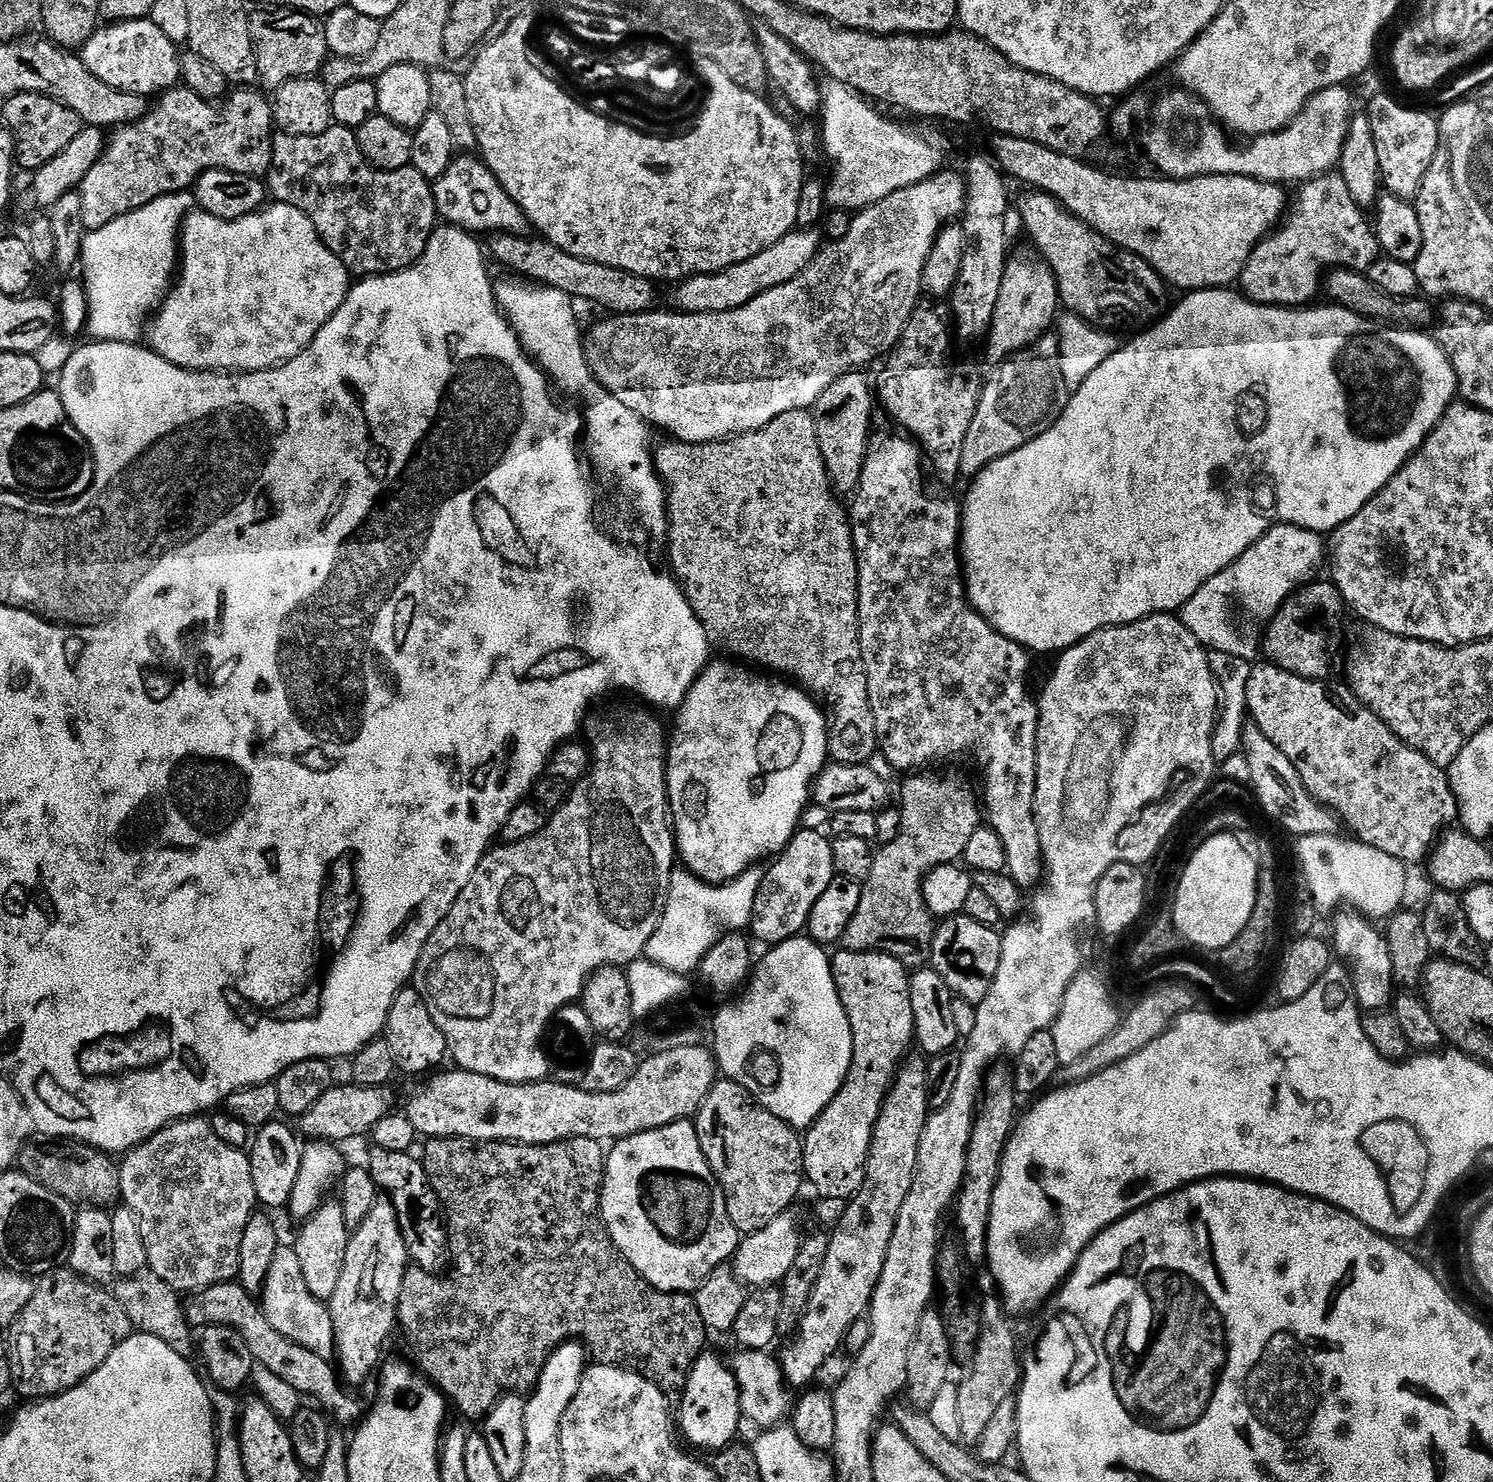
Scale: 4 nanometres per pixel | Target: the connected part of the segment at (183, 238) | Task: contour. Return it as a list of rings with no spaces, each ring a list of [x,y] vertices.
[[[272,202],[261,208],[259,212],[237,220],[223,220],[214,218],[208,212],[192,210],[185,215],[180,229],[178,279],[173,283],[168,295],[164,297],[155,313],[150,327],[147,329],[146,340],[152,351],[158,353],[162,358],[166,358],[166,362],[174,362],[174,366],[182,366],[191,372],[239,374],[278,368],[287,360],[293,360],[302,350],[306,350],[306,346],[310,346],[310,342],[314,342],[318,330],[322,330],[322,326],[326,326],[326,322],[330,322],[330,318],[334,318],[336,311],[346,302],[349,287],[348,267],[325,246],[318,230],[314,230],[314,222],[310,222],[310,218],[306,218],[306,214],[302,214],[302,210],[298,210],[294,206]]]

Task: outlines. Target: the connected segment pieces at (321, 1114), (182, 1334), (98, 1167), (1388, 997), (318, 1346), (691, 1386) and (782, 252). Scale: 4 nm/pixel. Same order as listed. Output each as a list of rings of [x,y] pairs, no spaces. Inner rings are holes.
[[[355,1082],[348,1084],[337,1083],[306,1114],[298,1117],[298,1132],[301,1137],[309,1141],[326,1140],[341,1142],[340,1140],[356,1140],[359,1136],[367,1137],[397,1107],[395,1087],[392,1086],[362,1086]]]
[[[145,1270],[133,1276],[121,1276],[115,1281],[114,1295],[126,1310],[133,1329],[146,1336],[157,1336],[178,1354],[191,1357],[194,1352],[194,1329],[184,1313],[185,1301],[181,1293],[171,1288],[158,1274]]]
[[[52,1138],[47,1142],[29,1142],[20,1151],[18,1168],[34,1178],[34,1182],[69,1200],[73,1206],[108,1210],[121,1203],[119,1163],[109,1153],[92,1148],[79,1138]]]
[[[1340,910],[1335,913],[1336,921],[1332,924],[1332,936],[1330,935],[1330,944],[1334,949],[1335,955],[1346,965],[1346,972],[1350,977],[1352,993],[1356,995],[1356,1003],[1360,1005],[1364,1012],[1378,1012],[1387,1009],[1394,999],[1394,993],[1398,985],[1394,978],[1394,966],[1390,962],[1390,946],[1388,945],[1385,933],[1380,932],[1375,923],[1368,917],[1360,915],[1355,910]]]
[[[282,1246],[274,1254],[274,1260],[270,1262],[270,1272],[266,1274],[262,1307],[266,1318],[270,1318],[270,1326],[286,1334],[286,1338],[298,1342],[298,1346],[306,1346],[306,1350],[314,1350],[314,1354],[319,1356],[331,1357],[335,1353],[336,1339],[328,1305],[325,1301],[314,1298],[310,1290],[306,1290],[302,1265],[298,1263],[295,1247]]]
[[[697,1356],[692,1371],[683,1385],[684,1397],[680,1400],[680,1428],[684,1436],[696,1448],[709,1448],[712,1454],[728,1447],[737,1439],[736,1431],[742,1425],[740,1388],[731,1367],[716,1356]]]
[[[793,230],[787,232],[774,246],[764,248],[762,254],[754,254],[754,258],[746,258],[746,262],[738,262],[721,272],[711,272],[701,276],[692,276],[688,280],[681,280],[672,292],[671,307],[677,312],[693,312],[694,314],[714,314],[715,312],[729,312],[738,306],[746,306],[758,294],[766,290],[774,290],[774,286],[782,286],[814,259],[822,247],[822,236],[816,230]]]

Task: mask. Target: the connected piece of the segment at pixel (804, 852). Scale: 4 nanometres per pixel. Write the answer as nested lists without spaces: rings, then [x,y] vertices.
[[[807,826],[801,827],[792,835],[787,846],[767,865],[769,868],[763,869],[762,886],[758,886],[758,898],[754,898],[750,932],[753,937],[756,935],[764,946],[775,946],[801,935],[807,929],[810,910],[814,910],[818,898],[822,898],[822,893],[829,888],[830,882],[836,879],[832,840],[825,836]]]

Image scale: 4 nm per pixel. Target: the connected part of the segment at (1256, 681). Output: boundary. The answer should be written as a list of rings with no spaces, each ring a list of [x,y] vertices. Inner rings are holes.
[[[1267,662],[1257,663],[1246,686],[1247,715],[1260,727],[1262,734],[1266,734],[1266,738],[1270,738],[1270,742],[1274,742],[1274,746],[1294,762],[1310,795],[1325,808],[1331,808],[1340,817],[1343,827],[1352,831],[1349,833],[1355,839],[1405,862],[1424,860],[1445,829],[1458,820],[1447,771],[1430,762],[1426,754],[1397,738],[1390,726],[1379,720],[1355,696],[1343,696],[1330,685],[1322,680],[1298,678],[1298,674],[1290,674]]]

